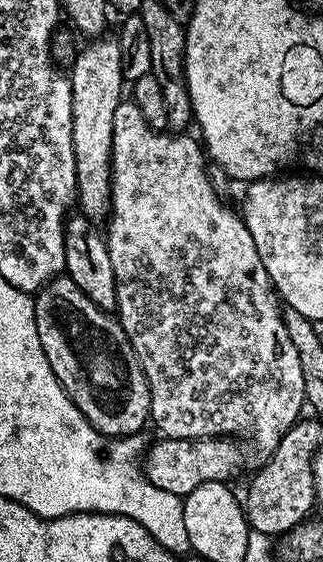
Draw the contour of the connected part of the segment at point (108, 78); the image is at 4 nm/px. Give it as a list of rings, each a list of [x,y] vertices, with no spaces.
[[[101,35],[89,41],[74,60],[68,72],[72,92],[72,140],[76,156],[76,204],[81,215],[93,222],[107,219],[111,202],[111,146],[116,108],[123,99],[123,64],[117,37]]]

